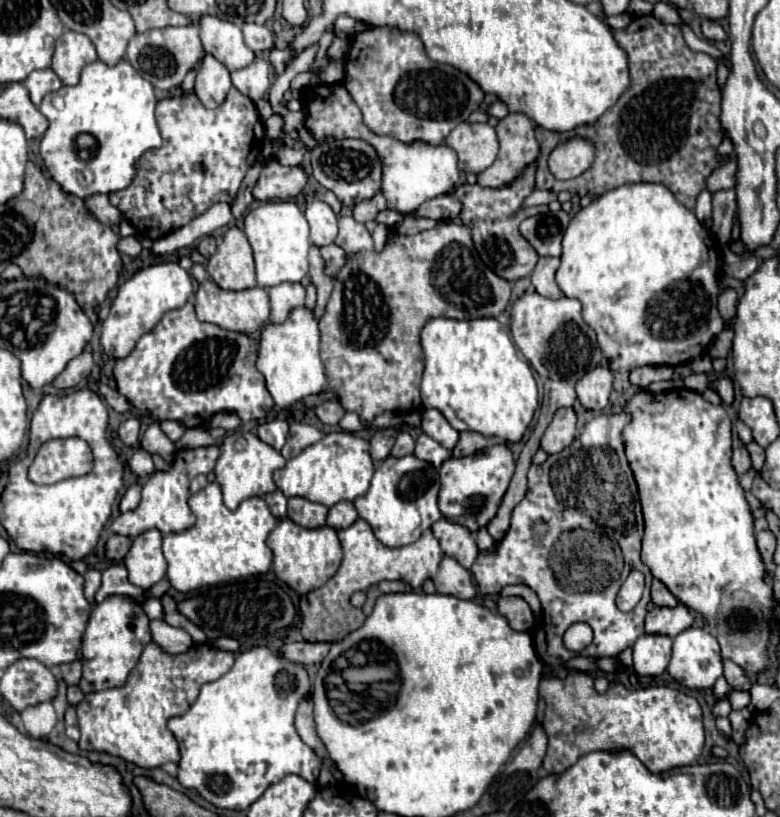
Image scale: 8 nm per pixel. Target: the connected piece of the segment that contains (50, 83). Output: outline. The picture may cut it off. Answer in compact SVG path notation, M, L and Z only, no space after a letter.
M46 68L46 70L36 70L34 74L30 74L30 78L24 80L24 84L26 84L26 88L28 88L28 92L30 92L30 98L32 98L32 102L34 102L36 106L40 106L40 102L42 102L42 98L44 98L46 94L58 92L60 86L62 86L60 78L58 78L50 68Z

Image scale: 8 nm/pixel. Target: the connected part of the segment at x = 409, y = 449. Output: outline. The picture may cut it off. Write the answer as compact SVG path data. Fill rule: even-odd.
M400 432L398 438L396 438L396 444L394 444L394 450L392 450L392 456L408 456L408 454L414 454L414 440L408 432Z

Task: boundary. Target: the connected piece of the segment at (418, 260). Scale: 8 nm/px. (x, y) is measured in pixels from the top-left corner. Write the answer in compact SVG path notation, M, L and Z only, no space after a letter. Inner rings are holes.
M340 216L338 228L340 230L336 244L346 250L348 262L336 274L336 286L326 306L326 314L318 322L322 334L322 362L326 366L328 390L314 398L306 398L304 404L316 408L320 402L336 398L338 394L342 406L348 412L356 412L362 422L372 422L384 412L408 414L412 412L412 408L420 408L420 382L424 372L420 330L424 328L424 324L432 318L498 318L502 312L506 312L512 286L484 266L472 244L470 230L464 224L440 222L436 224L436 228L424 230L416 236L396 234L388 238L380 254L374 252L372 236L366 226L356 222L352 216Z

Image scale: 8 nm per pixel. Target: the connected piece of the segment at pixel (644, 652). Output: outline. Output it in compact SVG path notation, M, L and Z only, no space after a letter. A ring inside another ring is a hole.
M642 634L634 644L634 670L640 676L660 676L672 656L672 640L668 636Z

